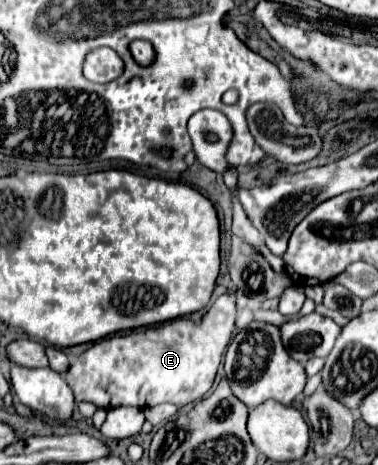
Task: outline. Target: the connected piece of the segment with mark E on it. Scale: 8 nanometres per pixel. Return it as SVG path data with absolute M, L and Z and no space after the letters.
M221 294L211 304L211 308L207 308L201 314L199 320L195 320L193 316L181 316L171 322L163 322L125 334L113 334L109 338L97 340L91 348L87 348L79 358L71 362L69 370L65 372L65 380L77 394L77 402L91 402L97 406L97 410L107 410L117 406L151 408L163 402L185 406L189 402L203 398L211 388L233 328L235 328L235 298L229 294Z

